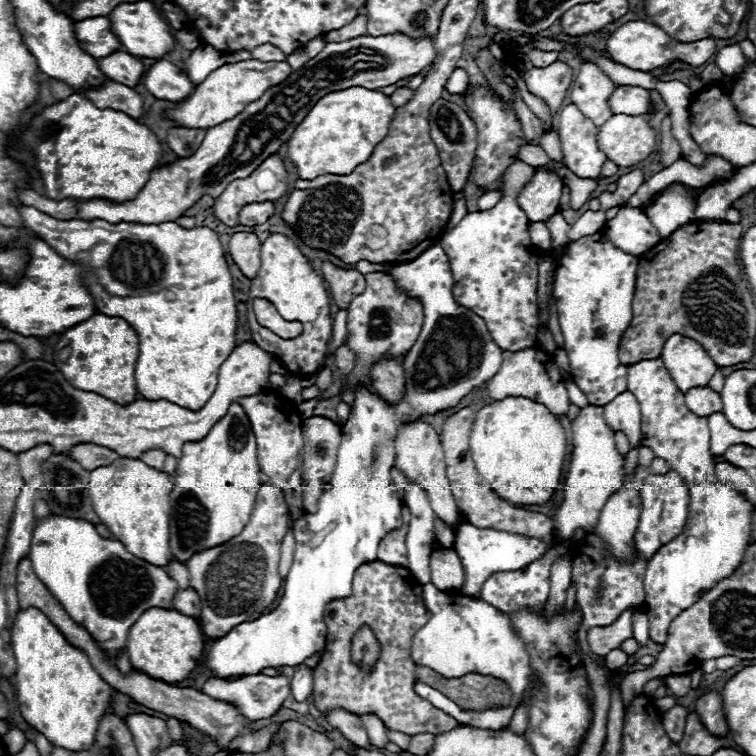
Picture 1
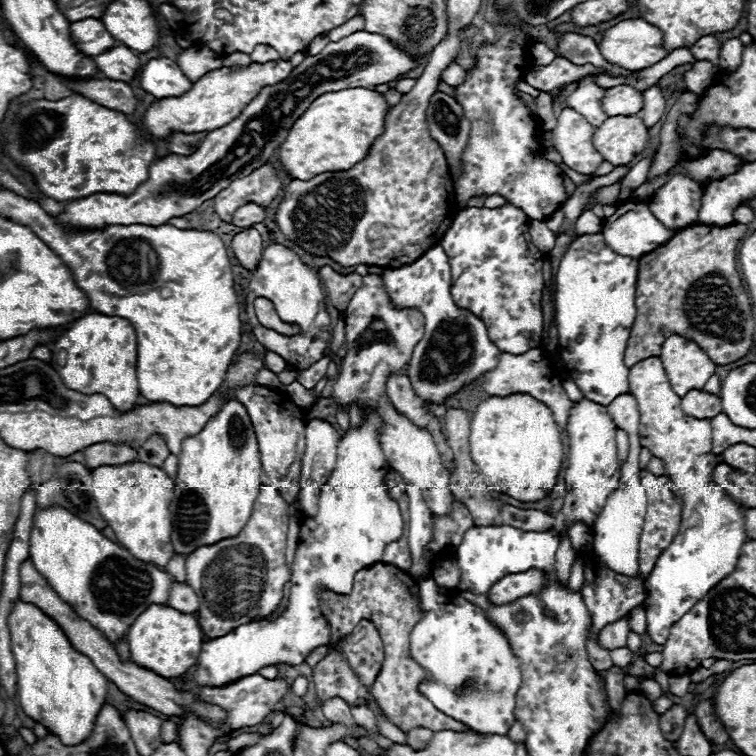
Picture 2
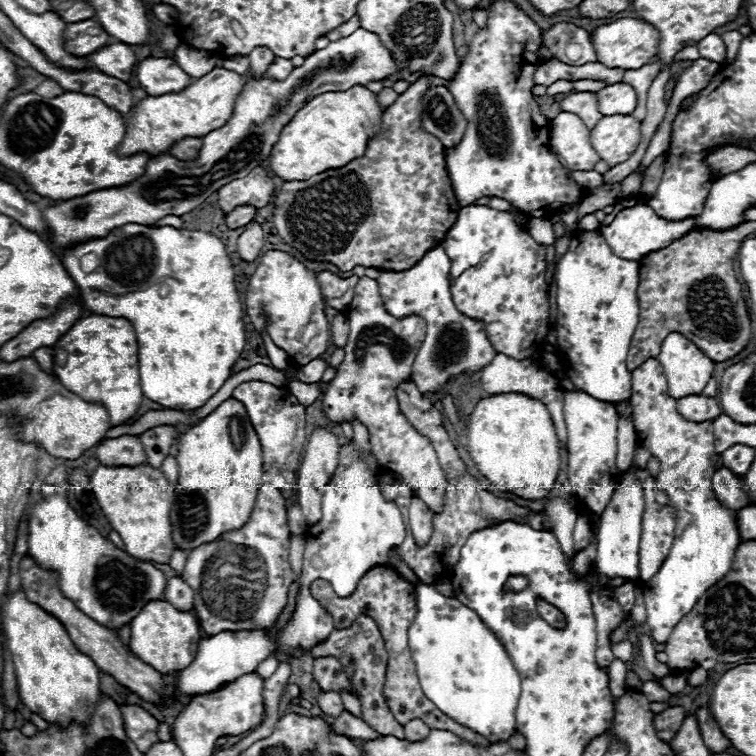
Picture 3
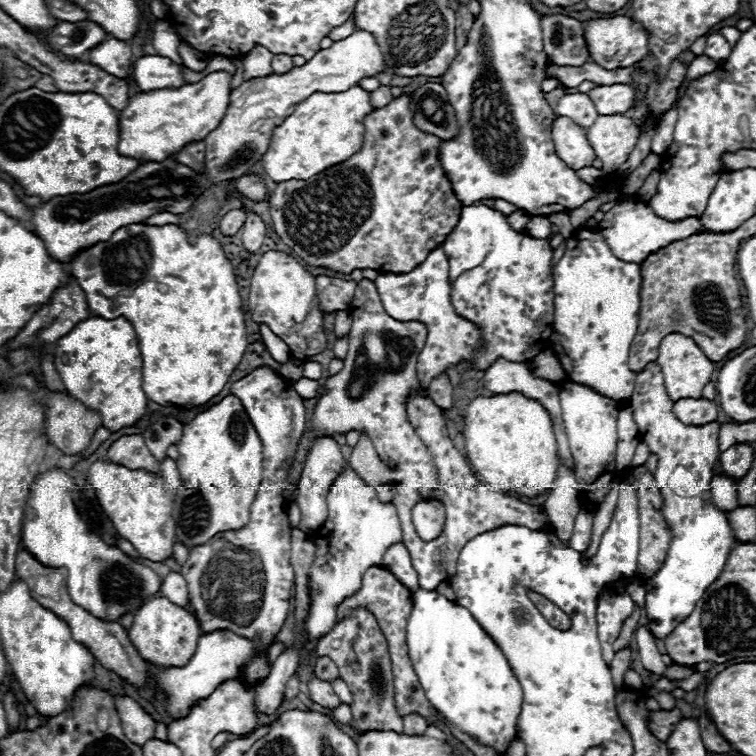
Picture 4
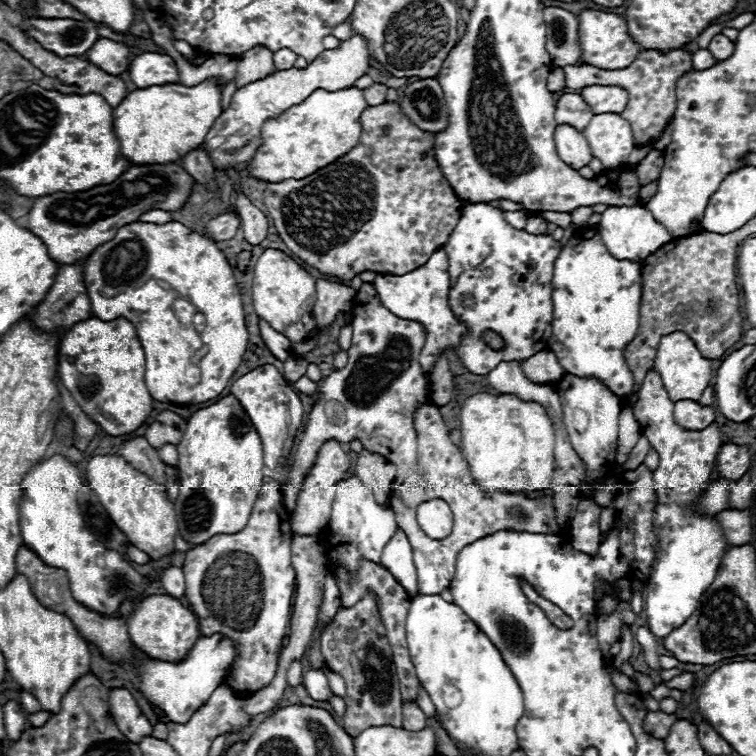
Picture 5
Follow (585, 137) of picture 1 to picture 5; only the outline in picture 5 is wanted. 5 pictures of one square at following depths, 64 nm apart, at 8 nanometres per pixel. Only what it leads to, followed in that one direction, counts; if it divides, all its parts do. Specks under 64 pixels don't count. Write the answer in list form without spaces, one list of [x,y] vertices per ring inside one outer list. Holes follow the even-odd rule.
[[[558,124],[554,132],[554,142],[556,142],[556,152],[558,156],[572,166],[574,170],[580,170],[582,166],[588,166],[592,156],[592,150],[580,130],[568,124]]]

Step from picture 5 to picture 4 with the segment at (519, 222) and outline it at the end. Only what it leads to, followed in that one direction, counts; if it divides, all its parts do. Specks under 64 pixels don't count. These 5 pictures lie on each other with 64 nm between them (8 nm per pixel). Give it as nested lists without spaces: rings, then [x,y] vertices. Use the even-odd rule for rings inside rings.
[[[518,210],[518,212],[514,212],[514,214],[508,216],[508,222],[510,222],[516,230],[524,230],[526,224],[528,224],[528,220],[530,220],[530,216],[528,216],[524,210]]]

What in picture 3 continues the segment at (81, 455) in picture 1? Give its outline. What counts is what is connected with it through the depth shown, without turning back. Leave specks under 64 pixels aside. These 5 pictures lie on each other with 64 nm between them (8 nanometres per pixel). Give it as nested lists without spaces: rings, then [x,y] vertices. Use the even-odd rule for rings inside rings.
[[[120,436],[102,440],[94,452],[96,460],[106,466],[138,466],[148,464],[138,436]]]

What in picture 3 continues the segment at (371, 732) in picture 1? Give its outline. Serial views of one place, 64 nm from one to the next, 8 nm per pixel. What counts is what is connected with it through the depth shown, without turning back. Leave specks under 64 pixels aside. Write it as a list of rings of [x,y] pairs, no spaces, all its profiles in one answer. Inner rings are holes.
[[[340,692],[340,696],[342,696],[342,702],[346,704],[346,710],[348,710],[352,716],[362,718],[362,706],[360,706],[360,702],[358,702],[352,694],[348,694],[348,692]]]

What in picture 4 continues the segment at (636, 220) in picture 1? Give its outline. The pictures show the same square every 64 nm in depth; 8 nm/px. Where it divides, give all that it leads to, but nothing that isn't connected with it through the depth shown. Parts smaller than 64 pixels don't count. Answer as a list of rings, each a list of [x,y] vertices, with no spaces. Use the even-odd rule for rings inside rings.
[[[624,200],[618,202],[610,212],[604,214],[604,220],[598,224],[598,232],[604,236],[606,244],[618,256],[620,260],[626,262],[636,262],[640,264],[650,252],[656,252],[658,248],[664,248],[666,244],[672,244],[674,240],[682,240],[686,236],[692,236],[694,232],[702,232],[704,226],[700,224],[698,218],[686,218],[680,222],[668,222],[662,220],[652,212],[652,208],[644,202],[638,200]]]

